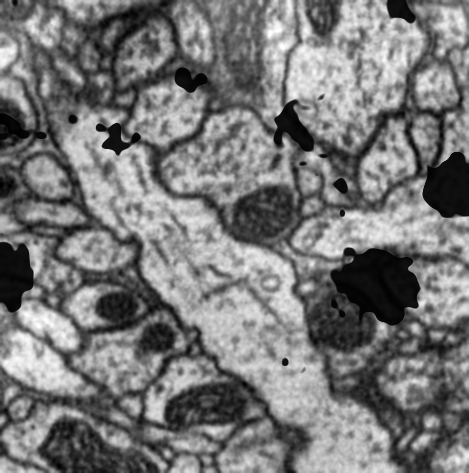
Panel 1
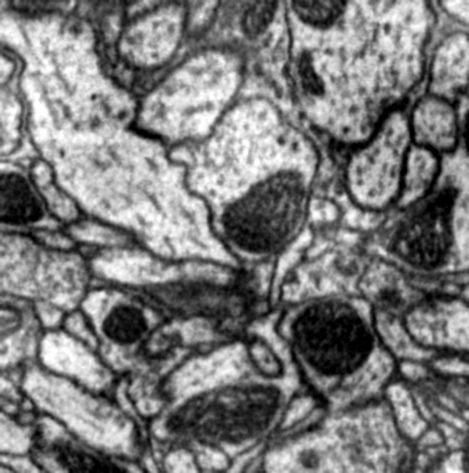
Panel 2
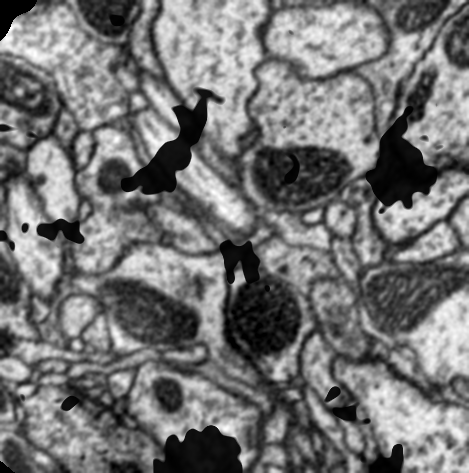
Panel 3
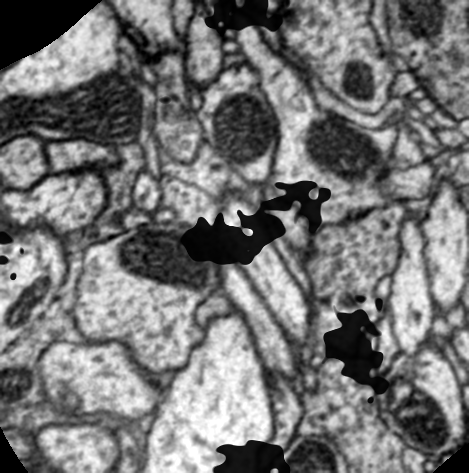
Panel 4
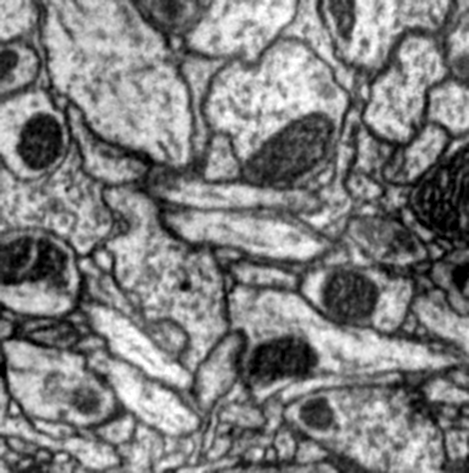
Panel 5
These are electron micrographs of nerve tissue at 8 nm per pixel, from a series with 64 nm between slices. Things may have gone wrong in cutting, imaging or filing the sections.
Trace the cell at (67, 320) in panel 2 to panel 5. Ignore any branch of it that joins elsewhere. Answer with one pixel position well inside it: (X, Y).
(106, 262)

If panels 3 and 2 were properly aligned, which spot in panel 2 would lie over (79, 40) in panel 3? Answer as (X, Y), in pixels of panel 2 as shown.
(14, 244)

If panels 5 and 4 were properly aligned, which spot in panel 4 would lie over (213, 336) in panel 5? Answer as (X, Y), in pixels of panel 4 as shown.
(356, 210)

